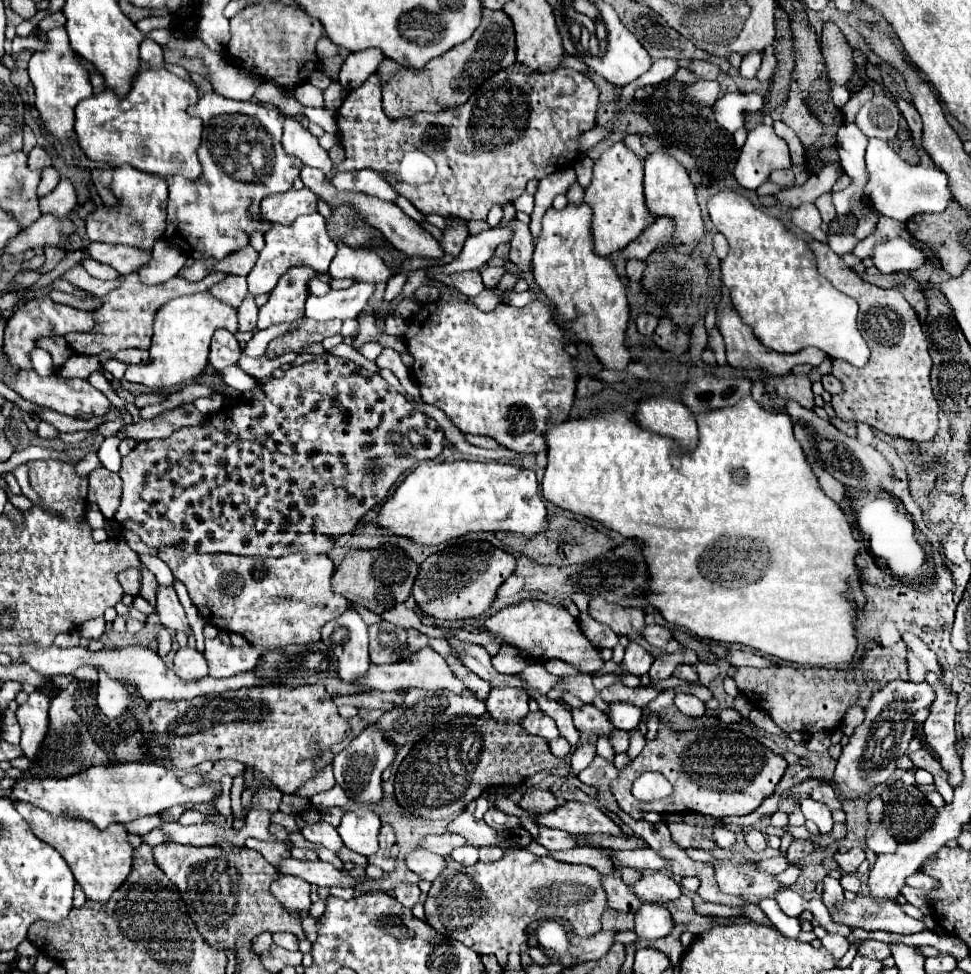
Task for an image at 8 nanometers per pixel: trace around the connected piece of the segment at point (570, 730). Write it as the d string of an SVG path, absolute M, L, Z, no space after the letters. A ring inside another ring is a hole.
M531 693L531 697L539 703L541 711L547 713L547 715L557 723L559 733L561 733L573 747L577 747L577 745L579 745L579 731L577 731L577 727L575 727L573 721L571 721L571 711L569 711L567 707L563 707L559 701L547 699L547 695Z

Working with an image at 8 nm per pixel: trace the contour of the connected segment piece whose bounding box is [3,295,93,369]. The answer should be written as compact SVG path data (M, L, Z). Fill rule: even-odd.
M47 295L43 297L35 297L31 301L27 301L27 305L19 307L15 311L15 315L7 321L5 327L5 345L3 351L9 357L9 365L13 369L29 369L31 361L29 351L35 347L35 341L39 337L51 337L51 335L65 335L69 331L89 331L93 327L93 317L89 311L77 311L73 307L67 305L59 305L55 301L51 301Z

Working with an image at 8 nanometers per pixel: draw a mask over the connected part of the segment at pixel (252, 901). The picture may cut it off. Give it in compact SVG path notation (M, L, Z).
M161 843L153 847L157 867L177 885L191 919L205 941L219 949L235 949L235 935L243 931L249 939L263 931L291 932L299 940L306 939L301 921L291 917L271 895L269 885L279 877L277 869L263 859L259 851L243 847L241 851L225 851L221 847L189 847L179 843Z

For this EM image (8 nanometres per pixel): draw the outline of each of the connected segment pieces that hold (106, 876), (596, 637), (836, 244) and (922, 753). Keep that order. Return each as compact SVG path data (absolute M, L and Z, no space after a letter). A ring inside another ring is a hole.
M13 801L13 807L25 817L33 833L49 843L53 849L61 853L61 857L71 867L75 881L83 887L87 899L107 903L111 893L127 879L131 871L131 855L133 847L127 843L127 831L121 823L109 825L109 829L101 831L95 825L89 825L89 821L81 821L77 817L53 817L51 813L27 803L27 801Z
M587 613L579 615L579 625L581 625L581 631L585 633L585 637L591 641L591 645L597 649L603 649L603 647L613 649L619 643L619 636L616 633L613 633L607 625L595 621Z
M829 235L829 247L837 253L837 255L845 255L849 251L855 249L855 245L859 243L859 239L855 235Z
M919 749L919 751L915 751L915 753L907 753L907 757L913 761L913 765L915 767L919 767L919 769L925 769L925 771L929 771L929 773L933 773L933 775L943 775L945 779L947 779L947 775L945 775L945 771L943 771L943 767L939 765L939 761L933 757L933 755L929 755L929 751L925 751L925 749Z

